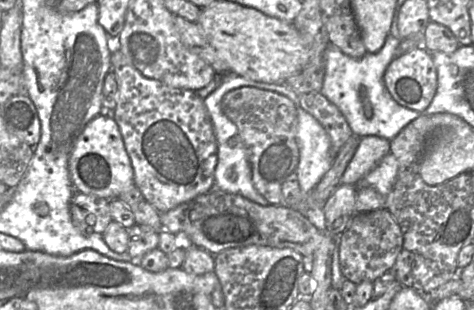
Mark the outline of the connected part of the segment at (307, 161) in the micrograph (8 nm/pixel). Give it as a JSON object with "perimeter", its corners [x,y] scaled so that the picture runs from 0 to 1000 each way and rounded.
{"perimeter":[[[546,265],[544,281],[551,281],[551,290],[574,294],[599,306],[616,323],[624,342],[629,374],[624,452],[631,477],[631,523],[622,545],[622,558],[629,568],[637,623],[650,626],[700,539],[705,494],[698,448],[675,394],[635,345],[633,310],[599,268]]]}

